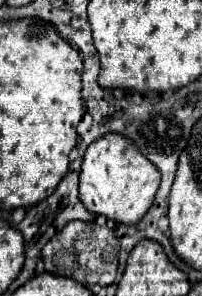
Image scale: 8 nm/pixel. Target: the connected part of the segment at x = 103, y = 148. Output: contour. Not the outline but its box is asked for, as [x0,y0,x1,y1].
[79,133,161,223]

